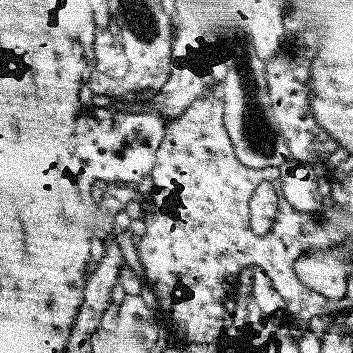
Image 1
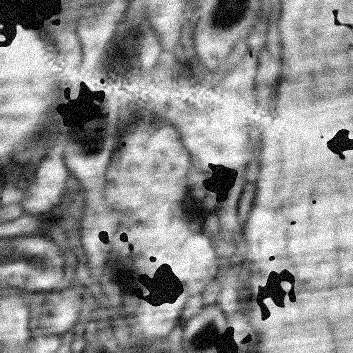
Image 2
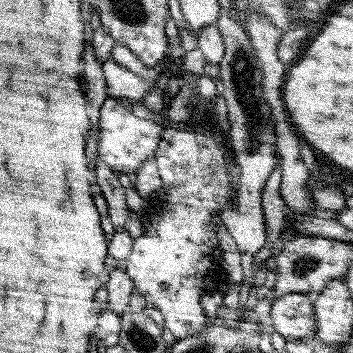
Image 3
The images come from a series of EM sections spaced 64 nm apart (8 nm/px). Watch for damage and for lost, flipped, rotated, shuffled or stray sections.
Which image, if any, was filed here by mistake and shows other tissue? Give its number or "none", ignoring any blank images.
none

